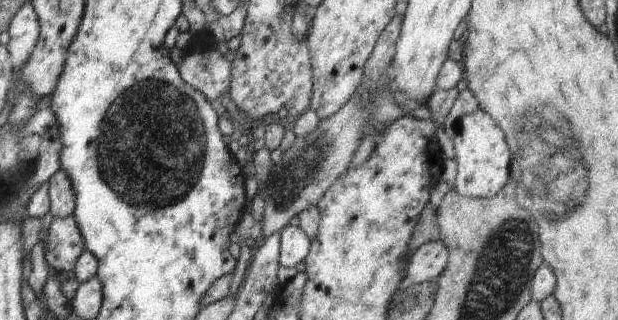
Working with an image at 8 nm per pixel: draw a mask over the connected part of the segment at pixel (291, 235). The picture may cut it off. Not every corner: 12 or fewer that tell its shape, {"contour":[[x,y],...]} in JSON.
{"contour":[[301,226],[279,232],[280,266],[304,262],[310,240]]}

